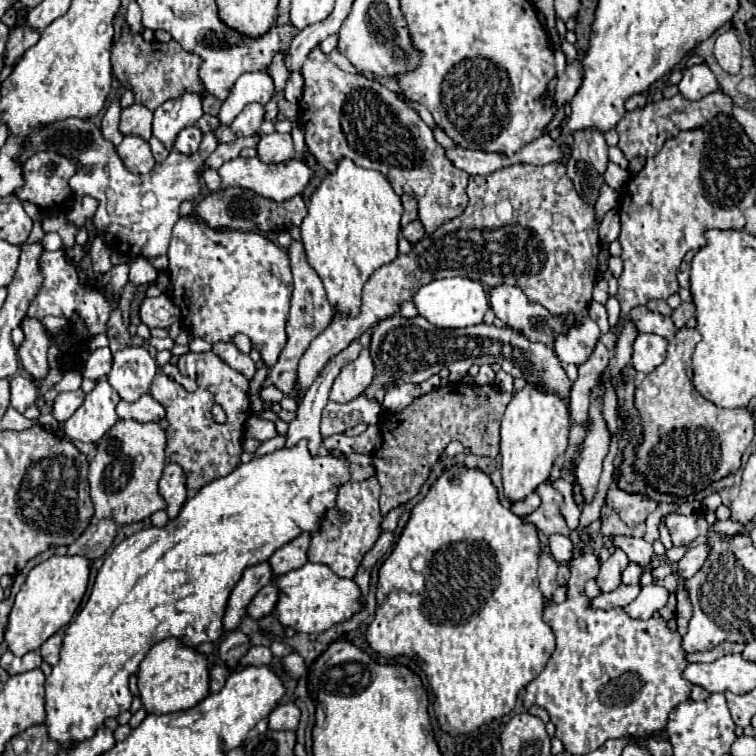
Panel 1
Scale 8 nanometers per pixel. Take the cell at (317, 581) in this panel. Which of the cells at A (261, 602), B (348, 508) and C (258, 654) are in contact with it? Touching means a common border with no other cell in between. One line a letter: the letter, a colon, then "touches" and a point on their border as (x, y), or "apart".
A: touches (278, 596)
B: touches (330, 569)
C: apart

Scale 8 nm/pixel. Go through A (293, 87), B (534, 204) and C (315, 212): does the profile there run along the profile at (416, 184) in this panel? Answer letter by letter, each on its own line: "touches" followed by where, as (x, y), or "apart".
A: touches (303, 83)
B: touches (456, 216)
C: touches (367, 168)

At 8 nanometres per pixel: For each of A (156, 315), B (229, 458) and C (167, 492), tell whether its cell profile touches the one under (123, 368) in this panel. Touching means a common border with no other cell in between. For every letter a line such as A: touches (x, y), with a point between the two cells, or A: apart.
A: apart
B: touches (151, 381)
C: apart

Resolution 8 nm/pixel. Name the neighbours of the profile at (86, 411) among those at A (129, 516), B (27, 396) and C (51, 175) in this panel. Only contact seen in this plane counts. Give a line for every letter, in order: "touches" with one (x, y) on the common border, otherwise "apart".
A: touches (107, 431)
B: apart
C: apart

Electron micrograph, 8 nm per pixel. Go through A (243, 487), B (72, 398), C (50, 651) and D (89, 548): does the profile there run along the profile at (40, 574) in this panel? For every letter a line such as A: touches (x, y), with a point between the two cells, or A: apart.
A: touches (71, 619)
B: apart
C: touches (49, 637)
D: touches (80, 554)

